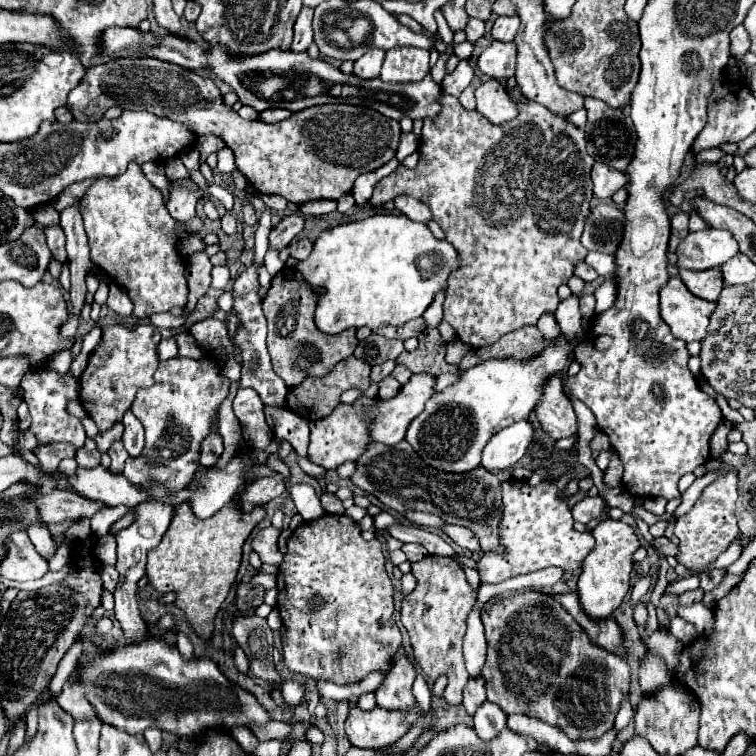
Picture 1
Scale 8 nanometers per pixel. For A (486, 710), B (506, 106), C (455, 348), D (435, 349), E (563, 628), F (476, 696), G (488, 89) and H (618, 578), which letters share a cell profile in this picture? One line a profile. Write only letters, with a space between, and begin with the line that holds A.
A
B G
C
D
E
F
H

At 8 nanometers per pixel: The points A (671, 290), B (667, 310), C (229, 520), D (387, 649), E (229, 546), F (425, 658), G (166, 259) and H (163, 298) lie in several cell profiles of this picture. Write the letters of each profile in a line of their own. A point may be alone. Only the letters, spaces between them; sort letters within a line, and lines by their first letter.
A B
C E
D
F
G H

